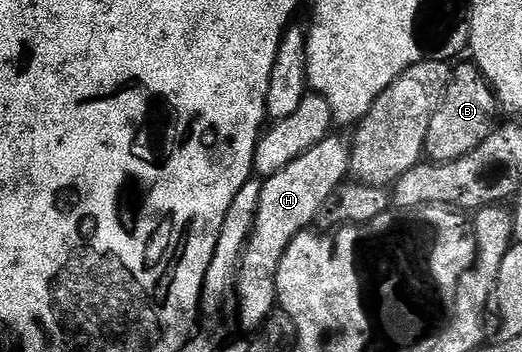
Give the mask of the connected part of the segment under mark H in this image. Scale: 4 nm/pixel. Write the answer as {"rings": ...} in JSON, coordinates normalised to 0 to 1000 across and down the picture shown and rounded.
{"rings":[[[630,386],[615,398],[592,432],[569,443],[538,489],[510,497],[496,588],[489,605],[489,634],[473,673],[473,705],[458,750],[454,781],[454,847],[458,835],[458,903],[473,938],[489,938],[517,906],[531,869],[527,841],[527,776],[546,705],[573,665],[582,662],[602,634],[615,580],[630,568],[634,548],[655,528],[672,474],[672,418],[663,401]]]}

